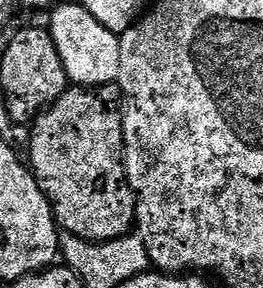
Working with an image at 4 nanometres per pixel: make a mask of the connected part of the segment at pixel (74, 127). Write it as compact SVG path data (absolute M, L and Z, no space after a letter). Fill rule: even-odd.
M112 85L102 86L100 88L66 88L65 91L53 101L53 105L48 107L44 112L37 115L32 123L33 135L29 138L29 158L27 157L27 165L33 171L33 177L37 179L37 183L41 185L42 192L49 199L49 205L52 206L54 215L59 223L62 231L70 230L74 239L83 242L111 242L114 238L124 238L134 229L135 226L135 202L132 197L125 198L127 195L126 187L123 185L123 162L119 157L119 150L113 147L113 134L115 136L121 134L121 124L118 121L118 111L113 111L109 105L113 102L113 94L115 98L115 90Z

